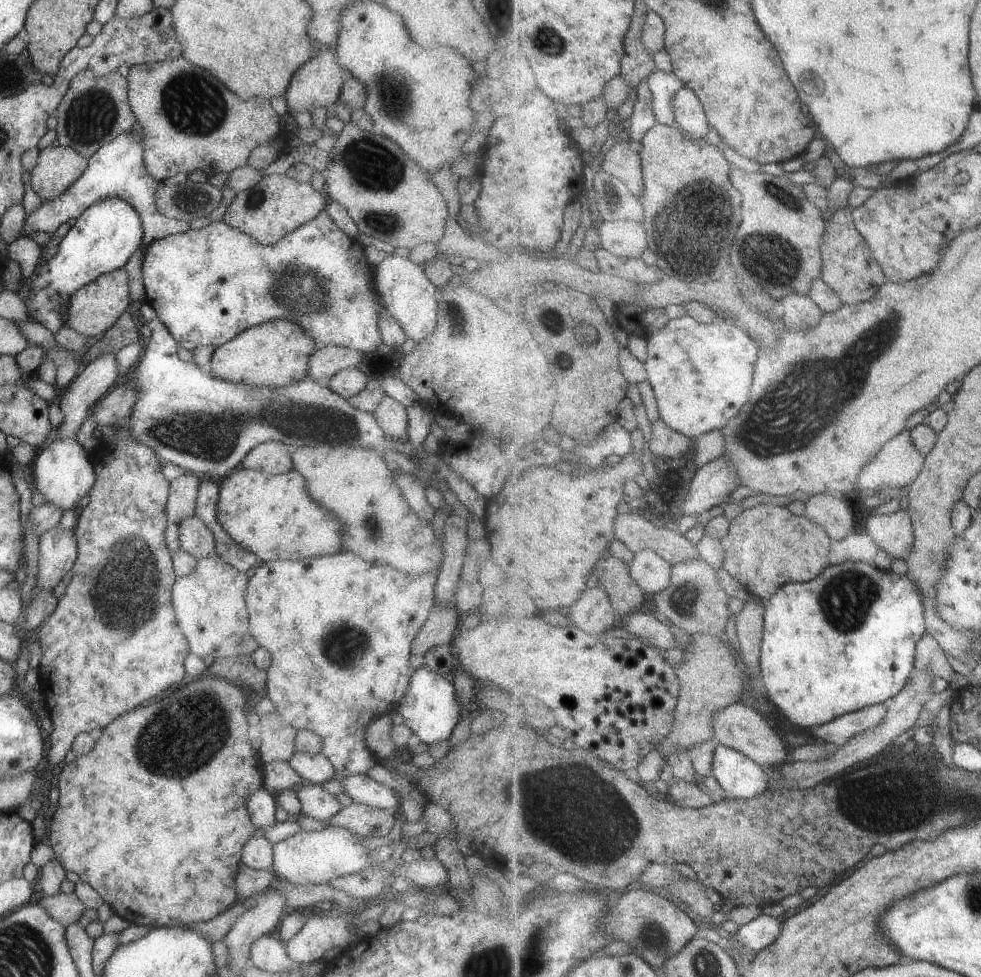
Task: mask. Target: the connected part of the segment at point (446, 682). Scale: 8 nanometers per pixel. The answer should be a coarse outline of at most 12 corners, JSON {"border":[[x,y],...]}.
{"border":[[421,666],[392,712],[414,739],[449,738],[459,710],[451,677]]}

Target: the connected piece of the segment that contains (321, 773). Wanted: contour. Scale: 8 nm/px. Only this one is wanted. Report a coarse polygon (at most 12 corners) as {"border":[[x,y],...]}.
{"border":[[293,751],[289,766],[301,783],[321,784],[333,776],[320,752]]}

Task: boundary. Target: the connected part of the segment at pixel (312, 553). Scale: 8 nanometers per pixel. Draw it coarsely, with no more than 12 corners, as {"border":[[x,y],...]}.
{"border":[[237,466],[216,521],[263,563],[339,552],[293,468]]}

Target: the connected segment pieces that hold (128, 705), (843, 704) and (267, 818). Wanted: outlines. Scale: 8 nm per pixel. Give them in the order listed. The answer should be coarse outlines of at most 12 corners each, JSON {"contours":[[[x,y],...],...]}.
{"contours":[[[127,419],[95,464],[76,557],[33,631],[53,730],[177,684],[161,460]],[[855,561],[765,608],[762,688],[801,728],[887,704],[923,594]],[[255,789],[246,809],[255,835],[275,823],[275,795]]]}

